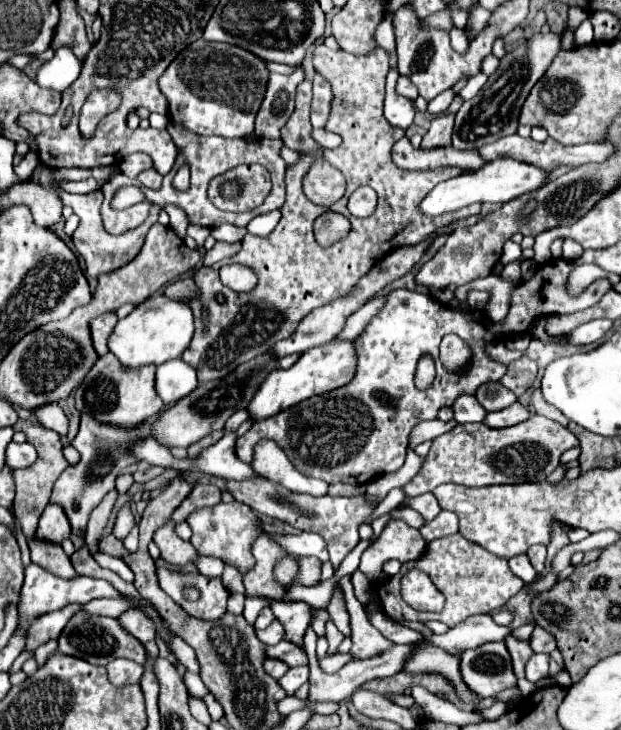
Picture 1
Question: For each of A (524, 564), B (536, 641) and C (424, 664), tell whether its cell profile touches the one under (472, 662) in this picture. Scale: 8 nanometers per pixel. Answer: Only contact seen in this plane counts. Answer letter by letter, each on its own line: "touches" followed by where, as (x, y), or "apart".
A: apart
B: apart
C: touches (464, 681)

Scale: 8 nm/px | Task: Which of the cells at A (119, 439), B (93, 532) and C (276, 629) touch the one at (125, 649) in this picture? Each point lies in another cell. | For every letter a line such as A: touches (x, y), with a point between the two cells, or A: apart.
A: apart
B: apart
C: apart

